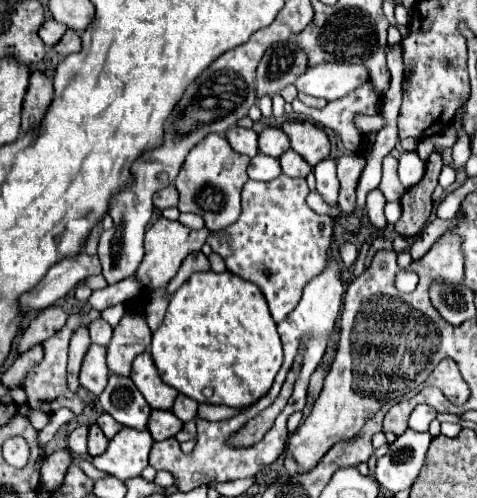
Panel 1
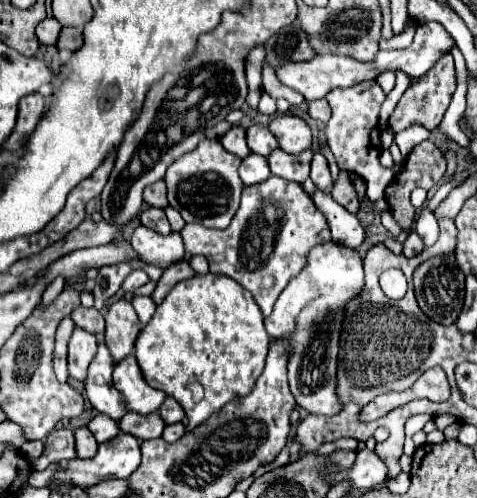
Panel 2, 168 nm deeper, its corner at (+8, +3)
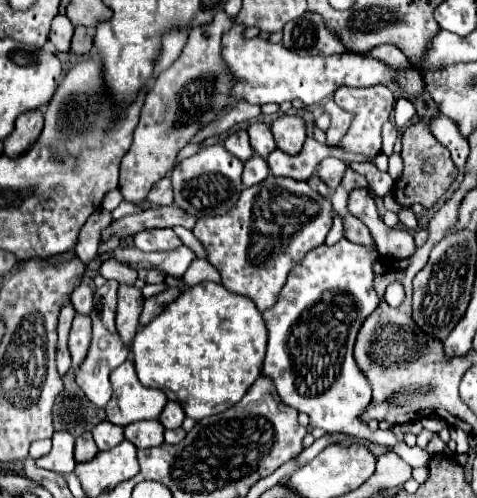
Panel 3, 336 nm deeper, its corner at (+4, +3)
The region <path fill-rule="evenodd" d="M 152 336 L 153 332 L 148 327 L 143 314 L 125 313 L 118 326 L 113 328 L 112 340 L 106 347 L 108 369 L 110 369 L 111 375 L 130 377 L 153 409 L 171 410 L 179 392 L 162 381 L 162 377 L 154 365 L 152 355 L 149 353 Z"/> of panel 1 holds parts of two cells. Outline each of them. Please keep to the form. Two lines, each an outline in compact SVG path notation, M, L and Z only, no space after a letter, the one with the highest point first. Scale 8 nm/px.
M125 313L106 347L111 375L129 377L136 356L149 351L152 336L143 314Z
M149 351L136 356L129 377L150 407L156 410L171 410L179 392L162 381Z

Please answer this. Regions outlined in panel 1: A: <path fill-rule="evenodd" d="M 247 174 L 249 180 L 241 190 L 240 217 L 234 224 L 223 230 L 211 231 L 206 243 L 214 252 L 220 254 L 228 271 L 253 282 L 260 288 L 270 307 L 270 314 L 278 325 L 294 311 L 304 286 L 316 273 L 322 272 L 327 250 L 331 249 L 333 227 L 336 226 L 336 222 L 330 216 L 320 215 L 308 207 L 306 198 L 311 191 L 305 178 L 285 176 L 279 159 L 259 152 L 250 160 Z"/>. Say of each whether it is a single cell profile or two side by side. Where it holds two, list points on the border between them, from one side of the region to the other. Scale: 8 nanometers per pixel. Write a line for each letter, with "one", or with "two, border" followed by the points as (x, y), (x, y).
A: two, border (281, 173), (268, 181), (249, 179)

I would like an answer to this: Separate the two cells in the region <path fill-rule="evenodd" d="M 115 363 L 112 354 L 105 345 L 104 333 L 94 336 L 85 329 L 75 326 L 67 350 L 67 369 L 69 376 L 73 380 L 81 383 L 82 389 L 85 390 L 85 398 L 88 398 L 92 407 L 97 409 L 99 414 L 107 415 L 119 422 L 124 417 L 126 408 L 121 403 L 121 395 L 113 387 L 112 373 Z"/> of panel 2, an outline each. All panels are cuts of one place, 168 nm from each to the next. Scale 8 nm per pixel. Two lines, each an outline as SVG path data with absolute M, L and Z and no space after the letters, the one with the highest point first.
M75 326L67 350L67 369L69 376L79 383L85 380L88 366L97 352L97 336Z
M104 333L97 334L97 352L88 366L82 385L85 398L99 414L107 415L119 422L124 417L126 408L121 403L121 395L113 387L112 373L115 366L112 354L105 345Z

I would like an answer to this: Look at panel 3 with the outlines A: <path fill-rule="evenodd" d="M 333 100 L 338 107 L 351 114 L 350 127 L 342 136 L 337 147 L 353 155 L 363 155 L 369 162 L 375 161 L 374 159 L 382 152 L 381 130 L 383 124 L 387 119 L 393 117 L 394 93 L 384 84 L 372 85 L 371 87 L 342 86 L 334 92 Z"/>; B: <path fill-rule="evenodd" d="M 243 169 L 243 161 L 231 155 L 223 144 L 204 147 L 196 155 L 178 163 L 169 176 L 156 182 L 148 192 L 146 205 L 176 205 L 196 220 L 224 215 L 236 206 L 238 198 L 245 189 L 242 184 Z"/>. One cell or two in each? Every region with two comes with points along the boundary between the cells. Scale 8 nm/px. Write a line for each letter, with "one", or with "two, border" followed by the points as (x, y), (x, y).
A: one
B: two, border (169, 176), (172, 190), (173, 204)

